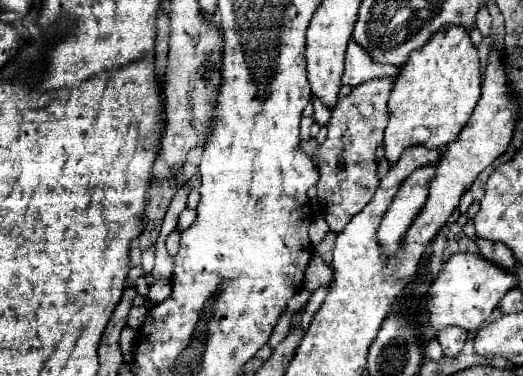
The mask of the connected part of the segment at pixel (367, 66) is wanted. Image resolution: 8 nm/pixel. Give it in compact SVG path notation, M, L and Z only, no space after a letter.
M354 40L348 42L346 68L342 74L342 84L360 86L362 82L368 82L374 78L386 78L386 76L394 82L400 76L400 70L394 66L380 66L380 64L372 62L368 58L368 54L364 54L364 50Z

